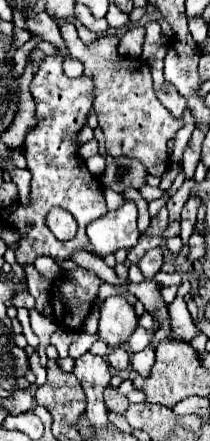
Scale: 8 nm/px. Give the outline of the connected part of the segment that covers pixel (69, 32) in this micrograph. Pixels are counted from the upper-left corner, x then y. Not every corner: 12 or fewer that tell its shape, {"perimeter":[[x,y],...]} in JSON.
{"perimeter":[[60,31],[94,81],[108,155],[162,177],[176,121],[116,35]]}

